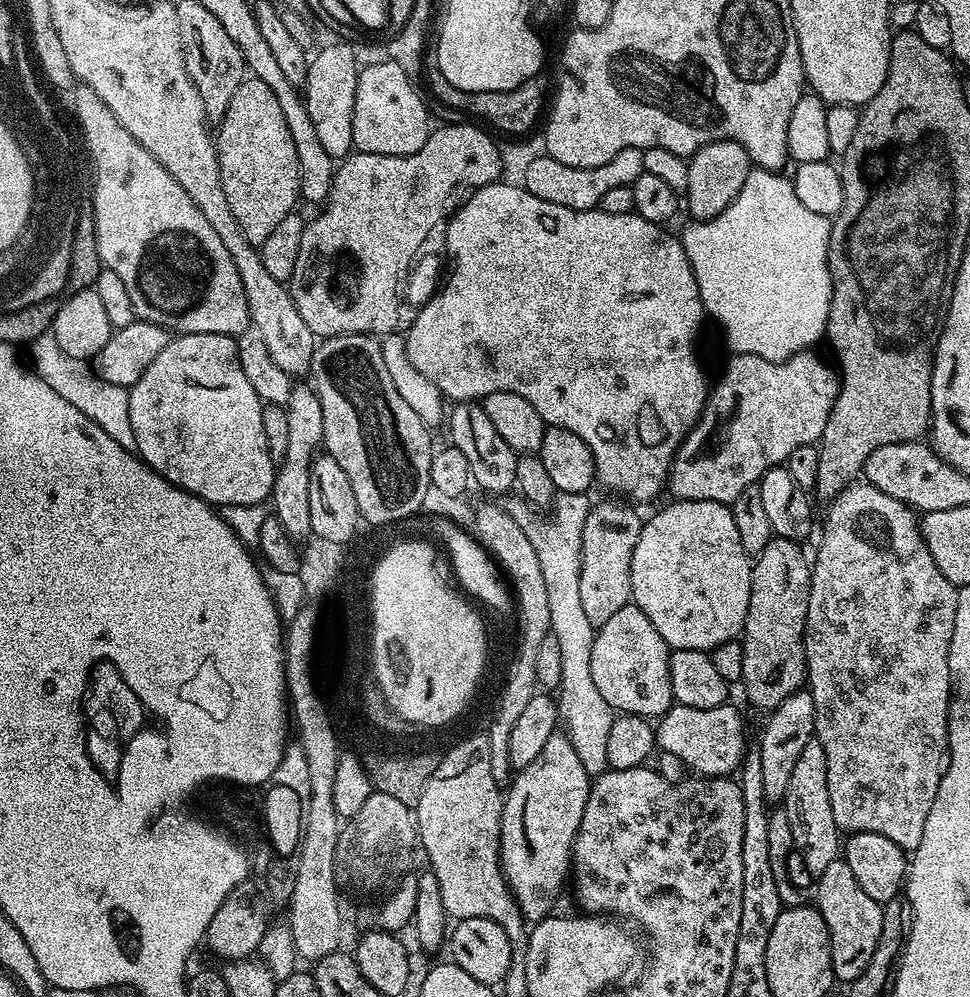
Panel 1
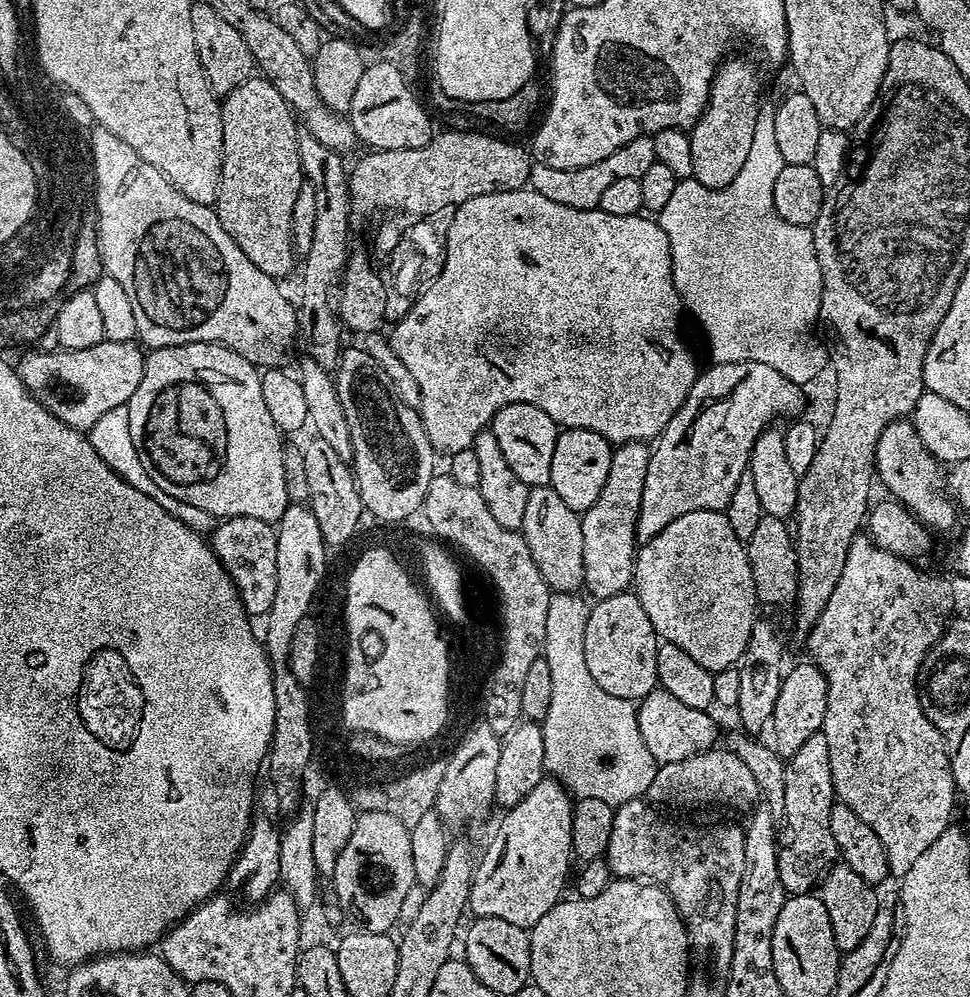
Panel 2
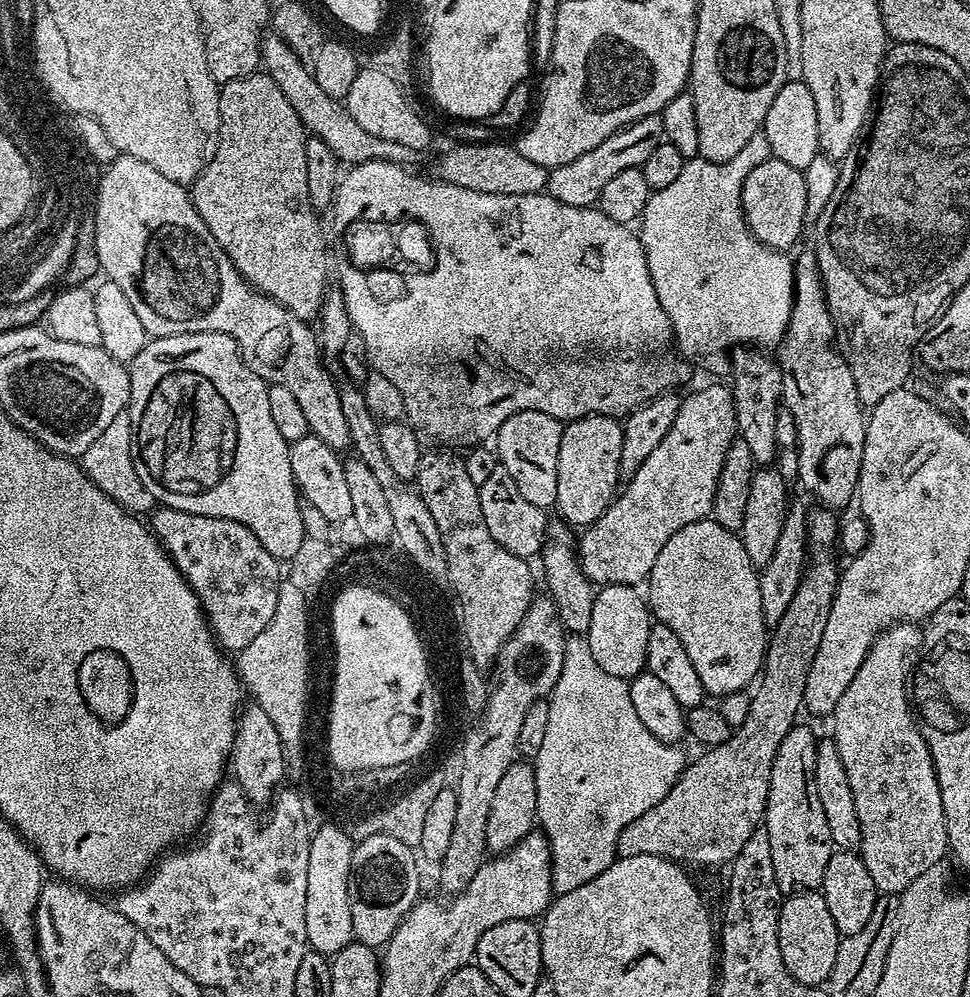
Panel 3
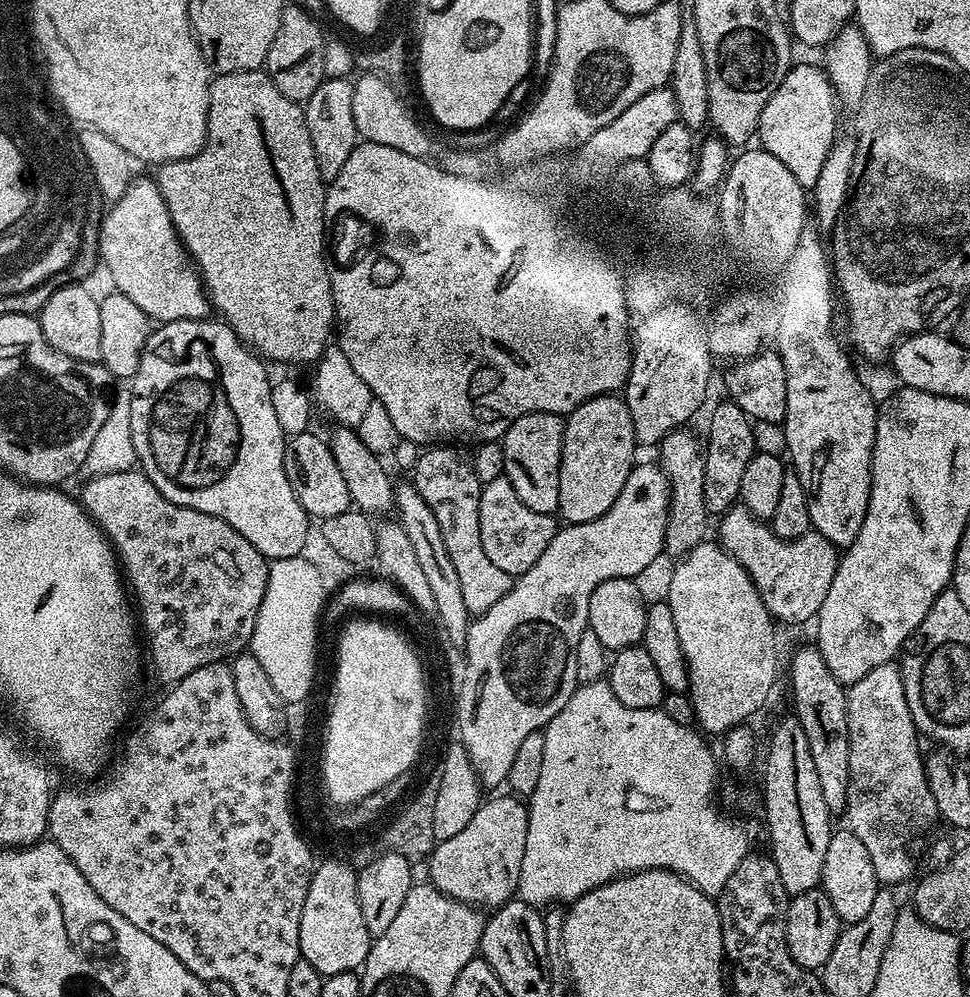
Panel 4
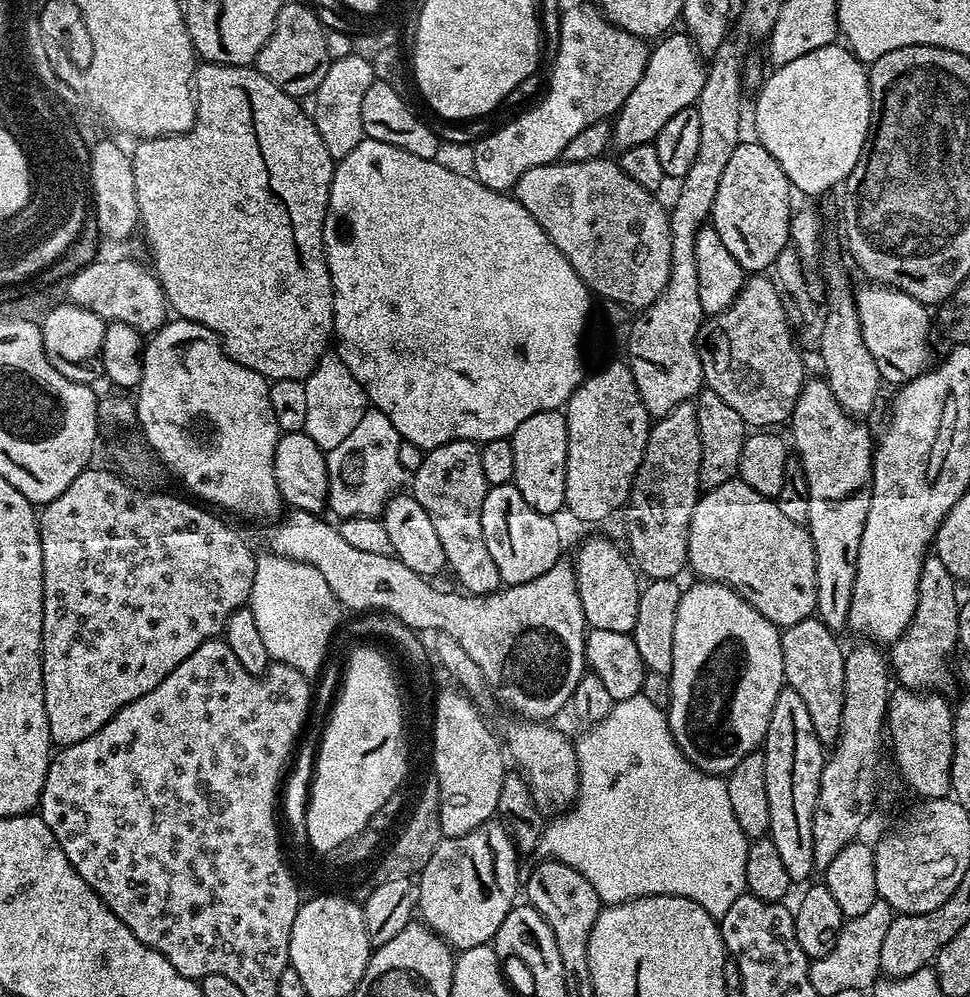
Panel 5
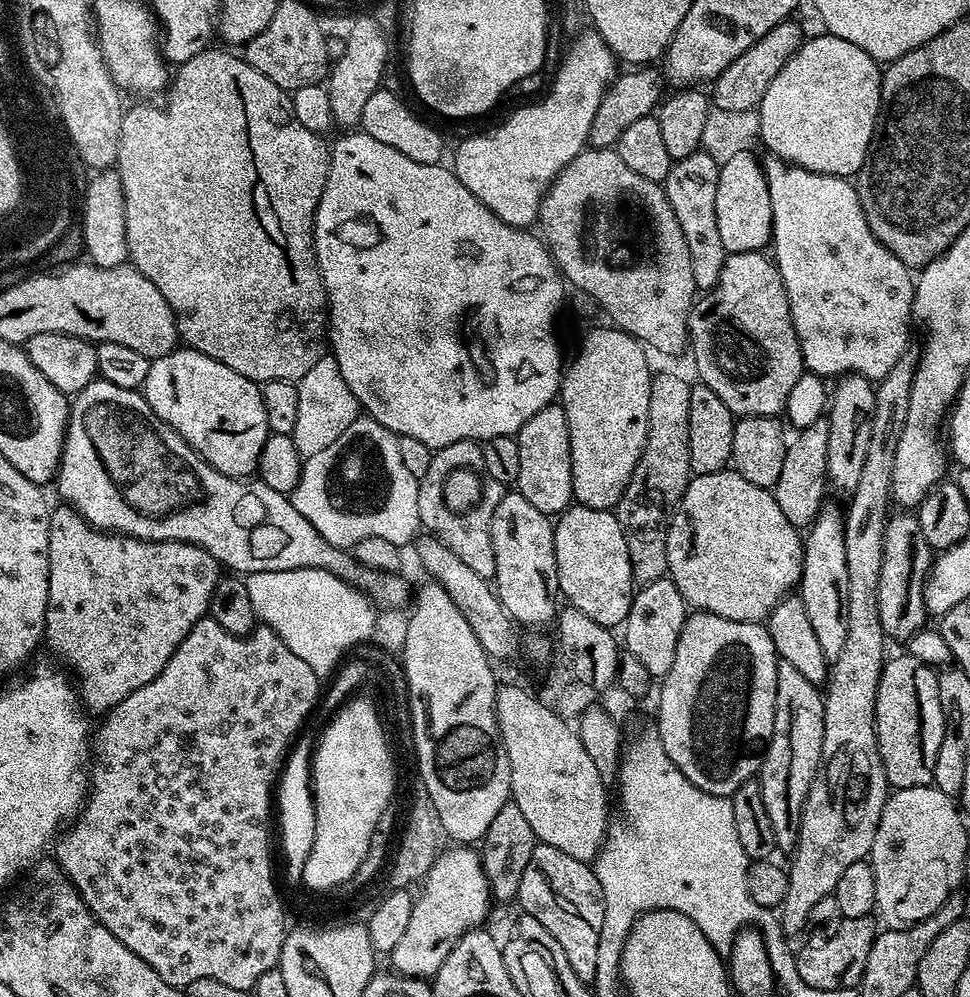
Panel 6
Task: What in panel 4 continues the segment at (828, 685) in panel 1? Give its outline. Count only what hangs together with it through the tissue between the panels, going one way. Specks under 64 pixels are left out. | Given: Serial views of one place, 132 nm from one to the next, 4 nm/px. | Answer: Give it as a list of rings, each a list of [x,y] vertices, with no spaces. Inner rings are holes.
[[[895,663],[878,666],[851,685],[847,693],[850,726],[847,827],[866,846],[877,881],[884,886],[897,886],[917,875],[916,863],[924,852],[924,839],[938,824],[940,811],[926,778],[921,741],[906,702],[899,667]]]

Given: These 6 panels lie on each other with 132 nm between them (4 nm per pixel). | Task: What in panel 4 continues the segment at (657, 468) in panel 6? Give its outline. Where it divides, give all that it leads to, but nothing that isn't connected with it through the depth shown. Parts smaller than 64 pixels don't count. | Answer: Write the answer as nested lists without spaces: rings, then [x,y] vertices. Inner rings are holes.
[[[677,430],[663,440],[658,446],[658,463],[664,475],[670,481],[670,503],[668,521],[666,522],[666,538],[664,552],[672,558],[685,556],[694,546],[704,539],[704,527],[710,521],[710,514],[704,505],[702,494],[702,478],[704,477],[704,453],[702,444],[688,433],[688,430]]]

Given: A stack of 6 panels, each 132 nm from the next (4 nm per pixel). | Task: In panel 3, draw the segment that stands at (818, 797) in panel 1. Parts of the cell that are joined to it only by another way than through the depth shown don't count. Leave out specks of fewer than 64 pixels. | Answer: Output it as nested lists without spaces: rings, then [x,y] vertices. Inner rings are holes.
[[[803,722],[793,724],[786,738],[782,738],[782,746],[778,746],[774,770],[770,774],[770,794],[762,828],[770,838],[770,858],[774,858],[774,874],[778,878],[780,891],[784,894],[819,889],[824,882],[826,862],[830,862],[834,851],[830,826],[826,826],[826,810],[822,810],[822,801],[818,799],[818,786],[814,778],[817,739],[817,733],[812,733]]]

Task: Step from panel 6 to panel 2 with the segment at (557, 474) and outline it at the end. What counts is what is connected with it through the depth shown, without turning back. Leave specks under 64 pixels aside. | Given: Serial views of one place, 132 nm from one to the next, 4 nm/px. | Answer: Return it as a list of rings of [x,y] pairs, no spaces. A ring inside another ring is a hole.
[[[514,402],[510,406],[502,406],[502,410],[494,414],[490,431],[494,438],[498,438],[498,447],[506,462],[510,462],[510,470],[514,470],[524,484],[529,488],[549,487],[550,461],[554,459],[554,442],[558,435],[558,425],[550,418],[550,414],[538,410],[538,406]]]

